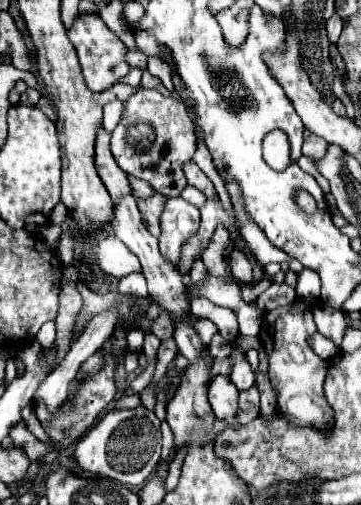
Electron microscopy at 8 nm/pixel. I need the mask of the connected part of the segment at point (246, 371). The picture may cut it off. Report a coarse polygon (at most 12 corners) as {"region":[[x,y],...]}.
{"region":[[232,347],[230,380],[239,391],[255,384],[255,374],[242,349]]}

